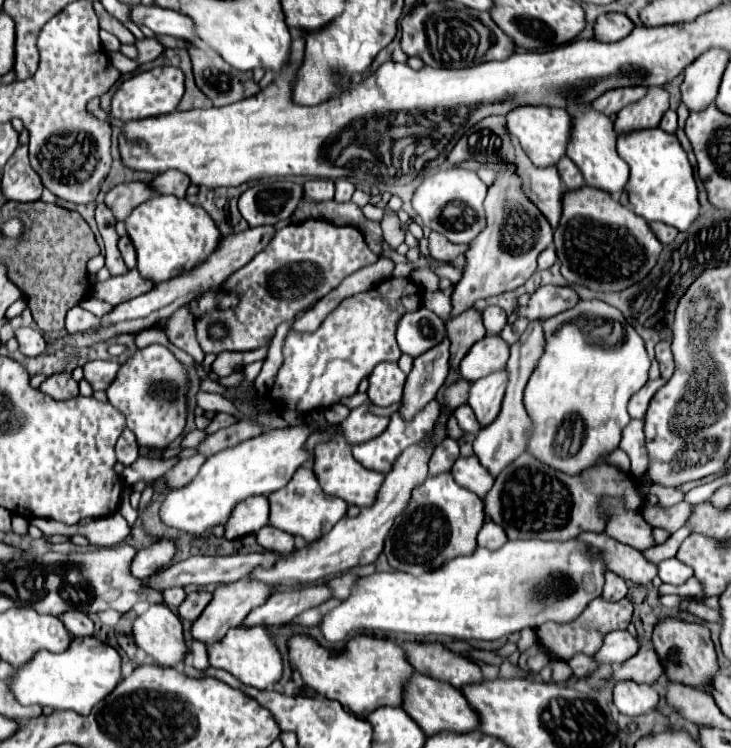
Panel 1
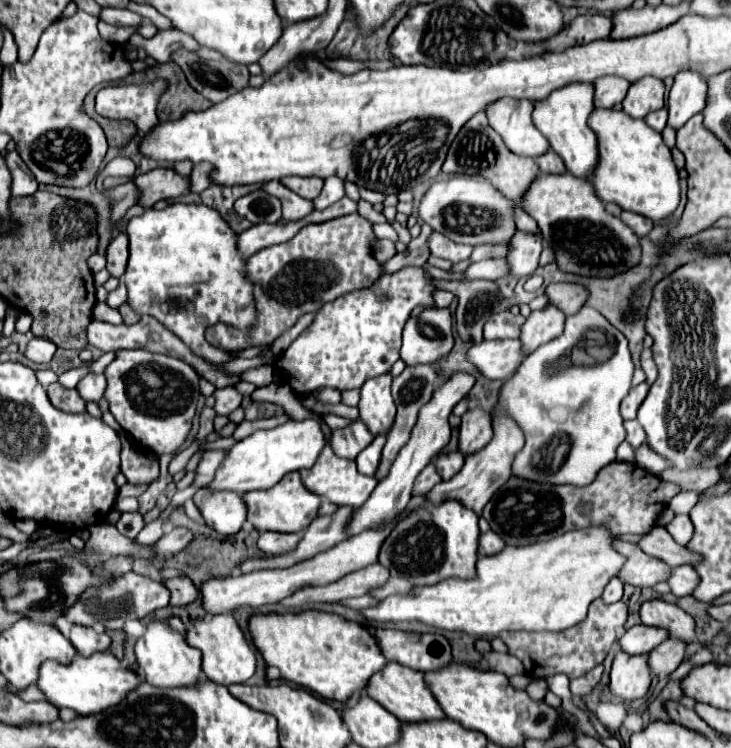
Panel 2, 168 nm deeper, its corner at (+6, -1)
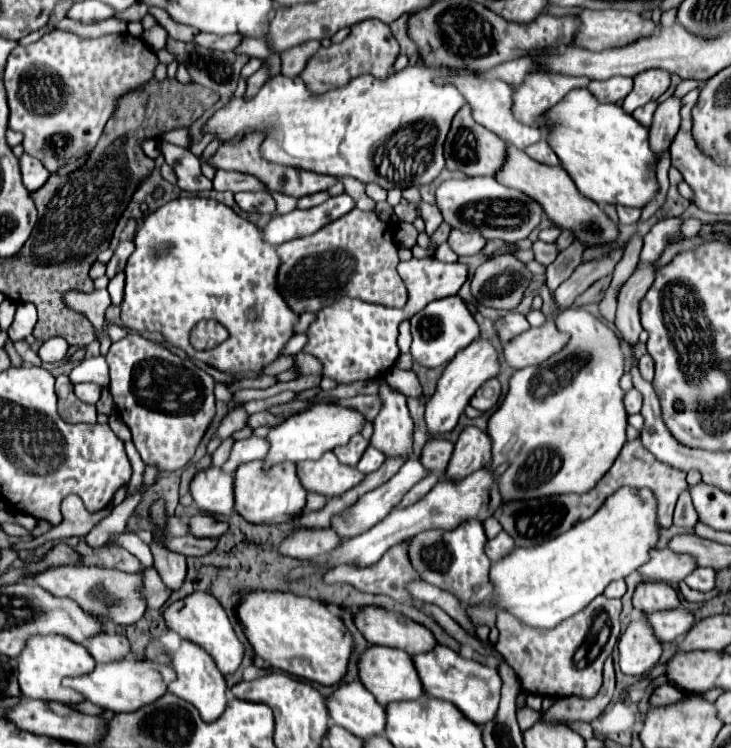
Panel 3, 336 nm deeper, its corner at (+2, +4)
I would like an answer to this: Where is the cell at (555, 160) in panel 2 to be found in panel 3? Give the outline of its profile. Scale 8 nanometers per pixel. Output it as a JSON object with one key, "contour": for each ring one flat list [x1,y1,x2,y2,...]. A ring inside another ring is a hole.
{"contour":[[540,140,540,142,536,142,536,144,532,144,532,146,528,146,526,150,524,150,530,158,534,158,536,162,542,162,542,164,548,164,548,166,558,166,558,158,556,158,556,154,552,152,552,148,548,146,548,142,546,140]]}

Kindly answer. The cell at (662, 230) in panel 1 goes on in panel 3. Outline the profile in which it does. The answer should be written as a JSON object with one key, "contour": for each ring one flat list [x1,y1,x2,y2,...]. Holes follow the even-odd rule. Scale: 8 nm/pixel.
{"contour":[[616,206,620,224,636,224,640,218,640,208,626,208,626,206]]}

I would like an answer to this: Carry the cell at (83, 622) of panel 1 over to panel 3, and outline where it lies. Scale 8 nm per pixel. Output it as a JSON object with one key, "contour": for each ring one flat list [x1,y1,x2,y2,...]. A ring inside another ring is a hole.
{"contour":[[106,632,106,634,98,634,96,638,90,638,86,648,96,662,106,664,106,662,124,660,130,652,130,642,122,634]]}

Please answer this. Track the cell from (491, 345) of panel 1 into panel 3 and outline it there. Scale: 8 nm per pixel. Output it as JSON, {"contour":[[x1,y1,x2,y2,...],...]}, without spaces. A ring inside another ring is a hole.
{"contour":[[550,320,540,328,530,328,520,338,514,338,510,344,504,346,506,362,520,370,526,366,538,366,556,352,564,348,568,342,568,334,560,332,556,324]]}

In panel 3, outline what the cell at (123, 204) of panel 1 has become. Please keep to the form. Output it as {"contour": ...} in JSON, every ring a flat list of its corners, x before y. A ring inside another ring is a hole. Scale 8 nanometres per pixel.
{"contour":[[166,142,166,164,170,164,178,174,178,186,188,192,210,190,212,182,200,172,200,160,180,146]]}

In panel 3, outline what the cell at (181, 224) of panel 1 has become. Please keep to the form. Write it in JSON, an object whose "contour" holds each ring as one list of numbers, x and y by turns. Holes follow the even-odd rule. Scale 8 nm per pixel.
{"contour":[[176,198,152,212,134,238,136,250,126,264,126,290,122,302,122,324,136,332,158,332,172,346,182,348,188,356,238,378,258,378,262,370,280,358,282,348,294,336,298,316,286,306,278,292,276,276,280,258,276,246,262,238,262,230,238,216,226,204,210,198],[212,318,228,330,228,338,212,350,198,352,190,346,188,334,200,320]]}

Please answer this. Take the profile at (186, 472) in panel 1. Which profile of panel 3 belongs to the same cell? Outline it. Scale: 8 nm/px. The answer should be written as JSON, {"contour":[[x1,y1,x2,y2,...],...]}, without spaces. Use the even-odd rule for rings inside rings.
{"contour":[[250,436,246,440,238,440,232,448,232,454,230,454,230,460,222,466,224,472,234,472,240,464,244,462,250,462,250,460,256,460,256,458,264,458,268,454,268,440,266,438,258,438,258,436]]}

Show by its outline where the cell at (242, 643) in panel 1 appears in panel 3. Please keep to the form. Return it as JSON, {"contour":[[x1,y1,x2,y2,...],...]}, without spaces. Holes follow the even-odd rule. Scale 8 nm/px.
{"contour":[[192,592,188,596,172,602,162,612,162,618,164,618,168,630,174,630,180,638,196,642,202,650,206,650,214,658,214,662,216,662,216,666,218,666,218,670,222,674,230,674,240,666,242,656,244,656,244,646,236,638,224,608,220,606,220,602,212,594,208,594,208,592]]}

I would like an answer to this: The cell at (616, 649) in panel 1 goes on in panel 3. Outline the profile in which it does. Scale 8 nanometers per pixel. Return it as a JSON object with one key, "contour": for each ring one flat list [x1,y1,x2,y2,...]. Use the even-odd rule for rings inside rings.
{"contour":[[676,608,676,610,662,610,662,612,652,612,648,616,652,622,652,628,656,636,662,642,674,642,678,638,684,638,684,634,694,626,694,614,686,608]]}

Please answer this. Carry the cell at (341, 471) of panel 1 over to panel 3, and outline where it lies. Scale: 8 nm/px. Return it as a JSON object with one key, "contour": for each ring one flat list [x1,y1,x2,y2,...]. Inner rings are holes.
{"contour":[[332,452,324,454,320,460,296,462,296,472,308,492,322,496,344,494,344,490,350,490,364,478,356,468,340,464]]}

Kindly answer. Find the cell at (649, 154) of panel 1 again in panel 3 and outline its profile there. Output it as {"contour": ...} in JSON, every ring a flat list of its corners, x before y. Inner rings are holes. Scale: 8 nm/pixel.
{"contour":[[586,88,568,92,542,116,546,142,560,158,560,166,572,176,582,196,596,204,622,204,642,208,658,190,648,174,654,154,648,146,648,128,640,126,618,104,596,102]]}

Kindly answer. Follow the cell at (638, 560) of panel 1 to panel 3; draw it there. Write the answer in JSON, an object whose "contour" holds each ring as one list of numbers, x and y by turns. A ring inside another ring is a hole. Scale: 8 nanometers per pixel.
{"contour":[[652,550,650,562,640,566,644,580,662,580,668,584,682,582,690,572,698,568,696,558,690,554,678,554,672,550]]}

